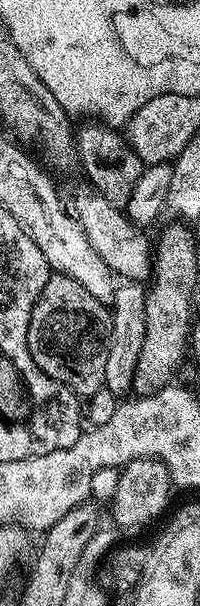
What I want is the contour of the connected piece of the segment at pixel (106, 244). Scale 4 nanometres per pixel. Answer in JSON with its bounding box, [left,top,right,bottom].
[71,188,153,282]

